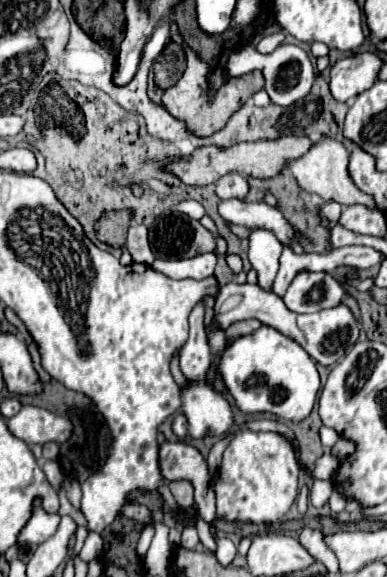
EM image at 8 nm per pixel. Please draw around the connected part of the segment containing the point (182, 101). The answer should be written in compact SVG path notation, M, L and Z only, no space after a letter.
M190 54L188 68L186 68L186 72L182 74L182 78L180 78L174 86L170 86L168 90L160 90L160 88L156 88L156 86L148 90L148 94L150 94L150 98L152 98L154 102L164 104L164 106L168 108L168 112L170 112L174 118L184 120L184 122L188 124L188 128L190 128L194 134L198 134L198 136L210 136L210 134L222 130L222 128L226 126L228 118L230 118L236 110L242 108L242 104L246 102L246 98L248 98L250 94L254 94L256 90L264 88L264 84L262 84L262 82L264 82L264 80L262 80L262 74L260 74L260 72L250 72L250 74L244 74L244 76L240 76L240 78L228 78L228 80L220 86L220 90L216 92L214 100L206 100L206 88L210 88L210 84L208 84L208 70L210 70L210 66L208 66L206 62L202 62L202 60L194 58L194 54Z

